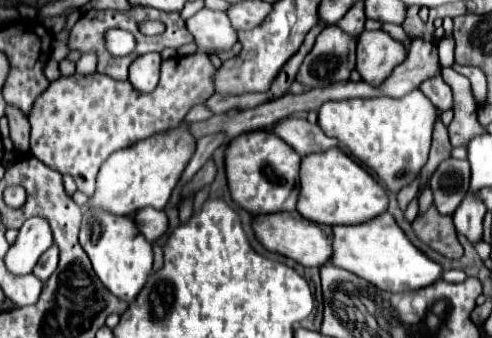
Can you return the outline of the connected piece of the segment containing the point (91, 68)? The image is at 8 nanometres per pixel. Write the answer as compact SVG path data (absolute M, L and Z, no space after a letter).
M83 54L77 62L77 72L83 74L83 76L89 76L89 74L95 74L95 54Z

